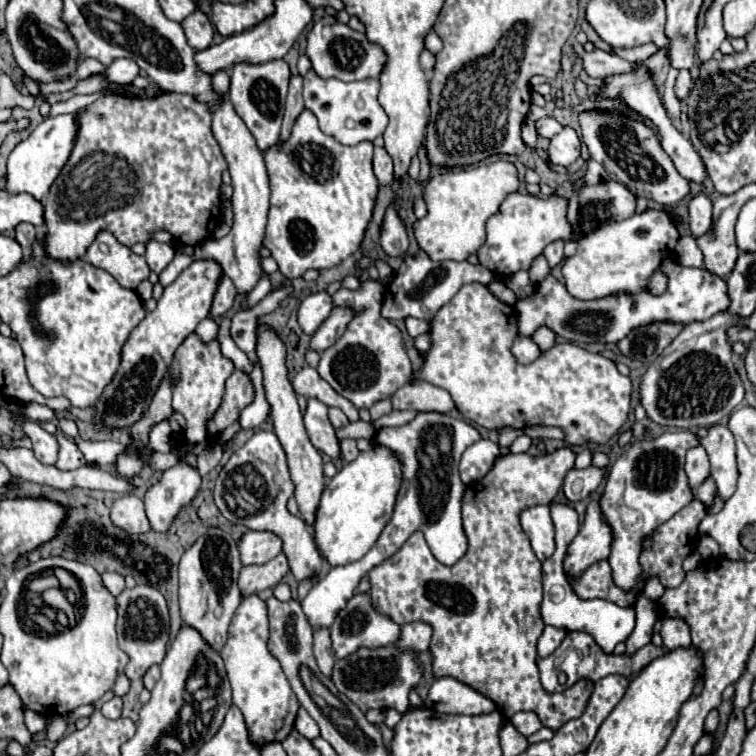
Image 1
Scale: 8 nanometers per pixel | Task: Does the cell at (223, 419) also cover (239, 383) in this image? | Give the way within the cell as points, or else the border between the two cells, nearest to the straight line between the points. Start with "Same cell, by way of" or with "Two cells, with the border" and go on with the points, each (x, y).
Same cell, by way of (229, 400)

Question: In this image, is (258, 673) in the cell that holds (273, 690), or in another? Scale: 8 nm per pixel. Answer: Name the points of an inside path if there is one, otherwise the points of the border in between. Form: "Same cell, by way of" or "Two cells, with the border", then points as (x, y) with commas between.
Same cell, by way of (266, 682)

